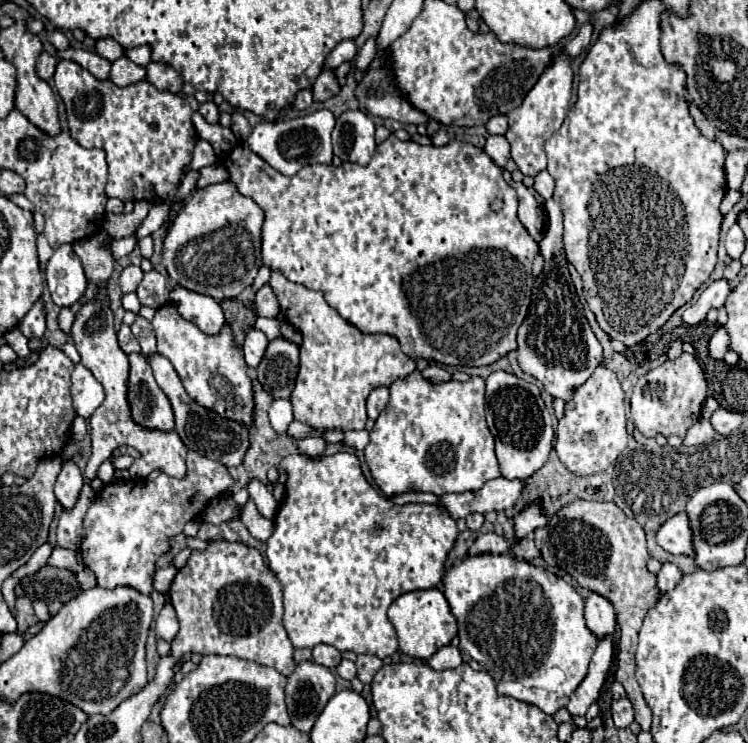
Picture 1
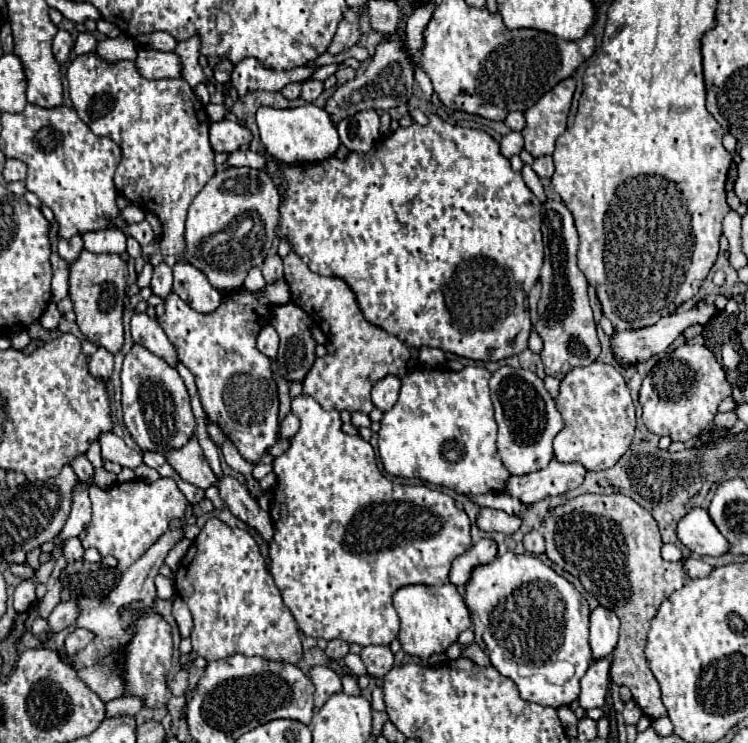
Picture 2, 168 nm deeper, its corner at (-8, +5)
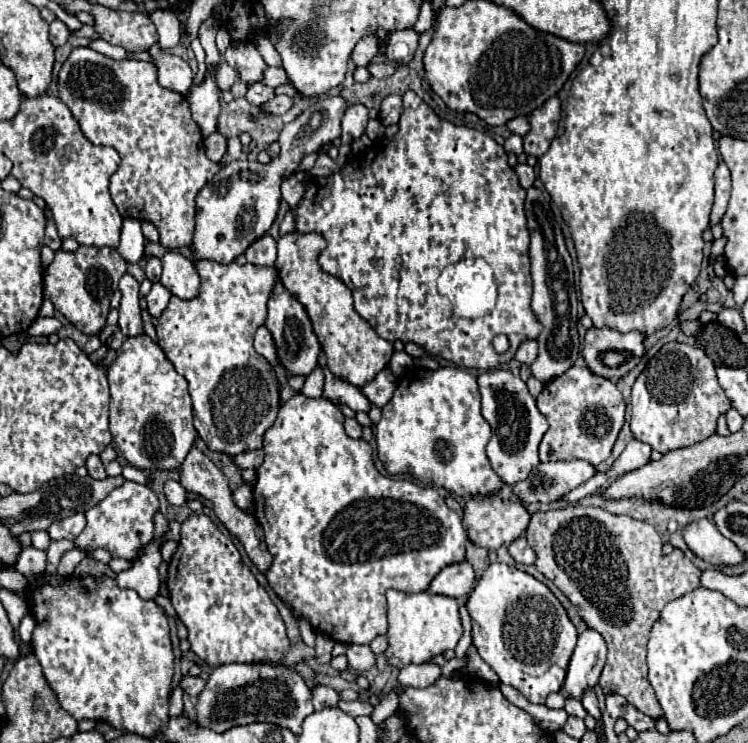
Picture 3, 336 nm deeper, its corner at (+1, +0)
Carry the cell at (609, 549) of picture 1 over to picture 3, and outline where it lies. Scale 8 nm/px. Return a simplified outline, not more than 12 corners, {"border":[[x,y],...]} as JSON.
{"border":[[536,512],[534,566],[606,640],[604,696],[654,720],[646,642],[700,588],[646,522]]}

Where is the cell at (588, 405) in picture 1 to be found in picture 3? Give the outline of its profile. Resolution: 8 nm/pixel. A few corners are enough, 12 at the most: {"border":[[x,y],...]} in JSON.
{"border":[[572,366],[536,406],[540,462],[598,466],[624,424],[614,382]]}

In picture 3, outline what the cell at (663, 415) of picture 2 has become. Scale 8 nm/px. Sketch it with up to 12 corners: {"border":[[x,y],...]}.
{"border":[[668,342],[632,386],[634,438],[666,454],[732,402],[704,350]]}

